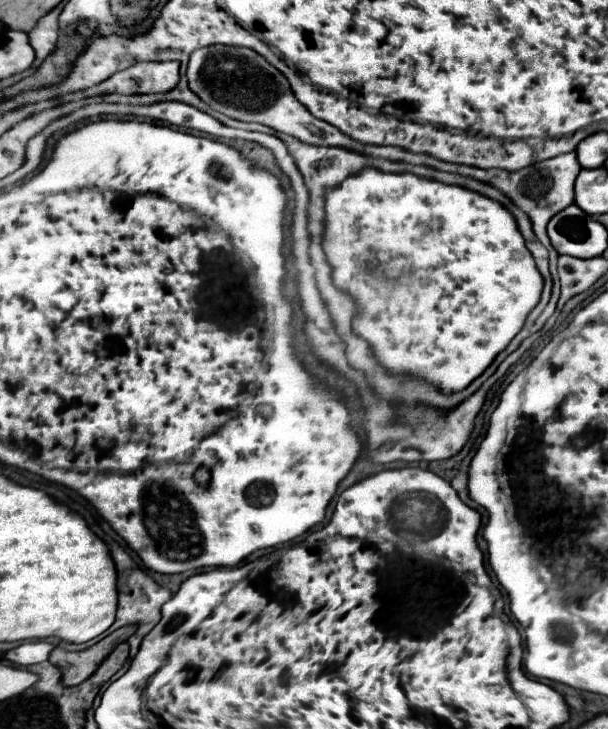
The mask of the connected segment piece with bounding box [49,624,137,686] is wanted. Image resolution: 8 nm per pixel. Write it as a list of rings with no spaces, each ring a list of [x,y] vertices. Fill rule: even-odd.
[[[135,624],[123,626],[83,652],[67,652],[63,648],[55,648],[49,656],[49,662],[61,670],[65,686],[77,686],[99,668],[99,664],[113,652],[113,648],[117,644],[127,642],[127,638],[131,634],[135,634],[135,630],[137,630]],[[69,670],[73,670],[73,672],[69,672]]]

